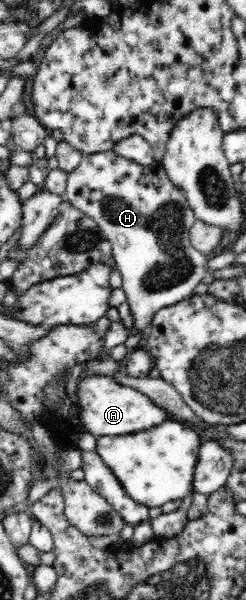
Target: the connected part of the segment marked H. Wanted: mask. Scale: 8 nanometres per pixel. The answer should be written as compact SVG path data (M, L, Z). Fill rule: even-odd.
M114 151L83 153L81 162L67 173L66 183L63 198L91 217L111 243L123 282L122 289L130 304L129 310L135 317L136 330L144 329L147 335L151 317L157 310L191 297L191 291L208 271L206 261L209 256L199 252L190 242L189 229L196 221L196 216L187 193L171 181L161 161L154 160L150 165L143 165Z

